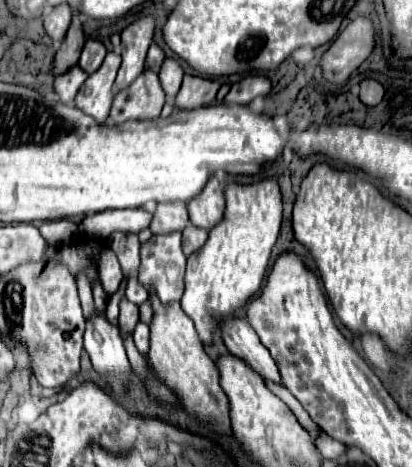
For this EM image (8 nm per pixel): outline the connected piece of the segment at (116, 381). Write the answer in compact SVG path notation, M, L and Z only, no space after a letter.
M94 308L92 316L86 320L84 348L90 354L94 368L110 384L112 392L122 396L130 374L130 362L126 358L120 328L112 324L98 308Z

